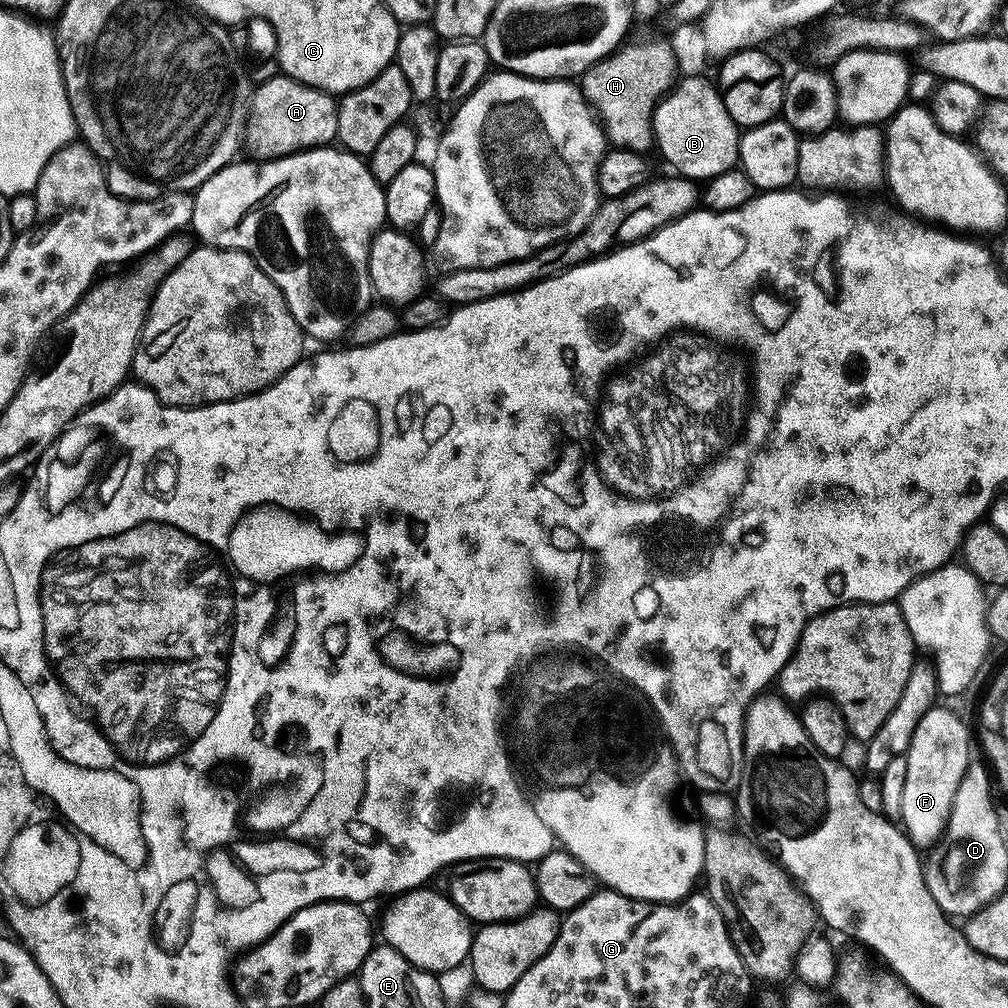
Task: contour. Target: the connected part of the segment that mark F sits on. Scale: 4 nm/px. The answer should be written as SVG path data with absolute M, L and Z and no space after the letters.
M934 706L922 716L914 730L914 738L910 738L906 753L906 786L902 789L902 818L899 823L908 839L920 850L930 847L939 836L941 839L945 835L952 813L954 794L966 774L970 759L967 726L950 709L940 707Z

